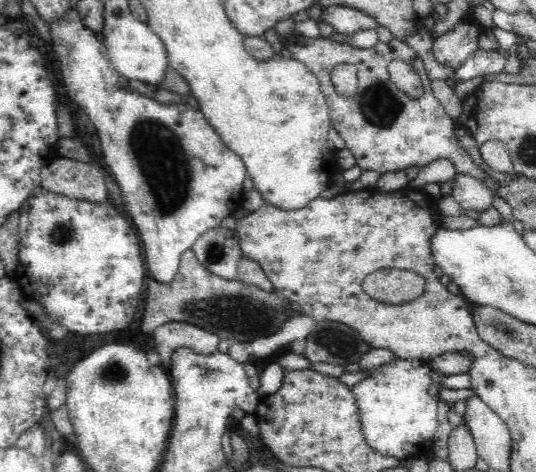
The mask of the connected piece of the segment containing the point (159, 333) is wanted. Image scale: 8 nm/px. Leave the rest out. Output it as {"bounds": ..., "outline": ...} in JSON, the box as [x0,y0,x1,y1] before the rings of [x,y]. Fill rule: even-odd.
{"bounds":[153,323,219,369],"outline":[[[169,323],[153,331],[155,349],[161,355],[163,367],[171,369],[171,357],[179,349],[191,349],[199,355],[211,355],[219,351],[219,341],[215,333],[207,333],[205,329],[199,329],[197,325],[189,323]]]}

